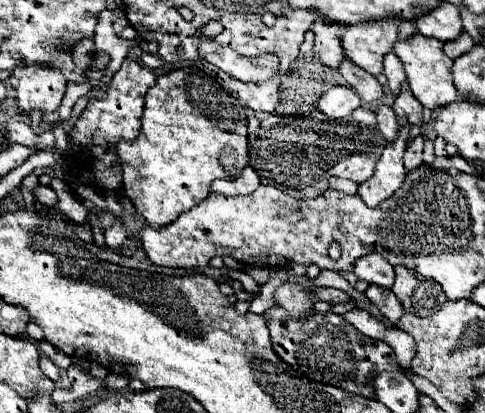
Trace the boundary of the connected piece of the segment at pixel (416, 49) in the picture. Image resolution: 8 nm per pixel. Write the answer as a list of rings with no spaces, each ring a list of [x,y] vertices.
[[[415,34],[411,38],[404,41],[397,41],[393,48],[395,54],[399,56],[399,60],[405,66],[405,74],[407,74],[407,82],[409,88],[413,92],[413,96],[429,110],[437,110],[449,102],[459,100],[459,92],[453,84],[453,60],[445,56],[445,52],[441,50],[441,42],[435,38],[425,38],[421,34]]]

